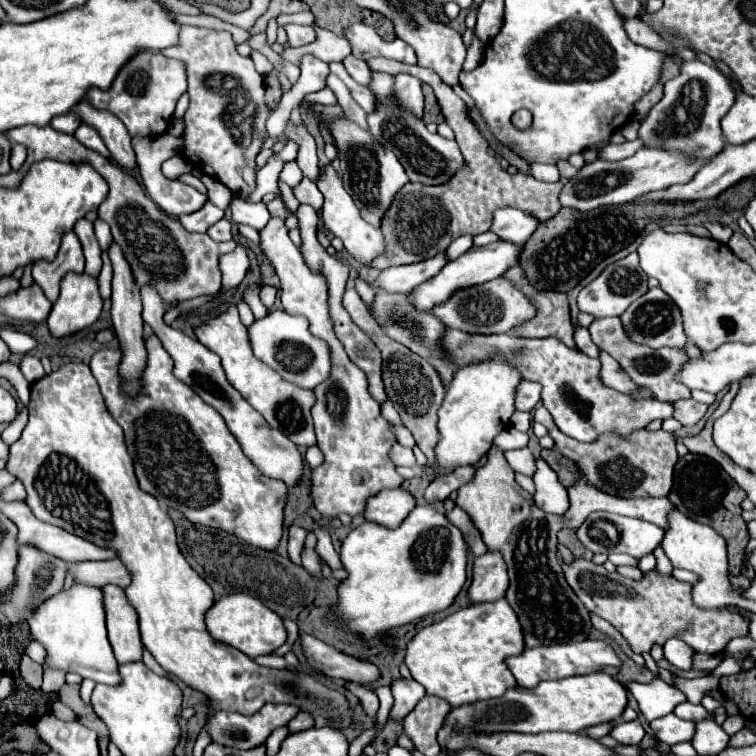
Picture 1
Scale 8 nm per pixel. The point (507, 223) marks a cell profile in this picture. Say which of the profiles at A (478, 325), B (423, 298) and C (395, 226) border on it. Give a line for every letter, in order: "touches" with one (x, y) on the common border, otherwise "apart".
A: apart
B: touches (510, 241)
C: touches (515, 208)

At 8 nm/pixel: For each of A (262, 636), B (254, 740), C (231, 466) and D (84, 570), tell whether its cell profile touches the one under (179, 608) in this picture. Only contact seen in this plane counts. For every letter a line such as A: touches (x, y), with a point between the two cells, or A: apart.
A: touches (221, 641)
B: touches (257, 711)
C: touches (124, 440)
D: touches (126, 568)

